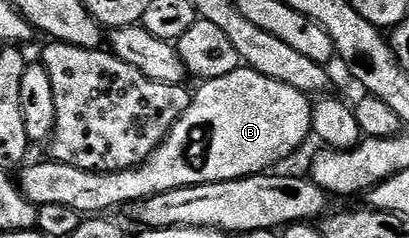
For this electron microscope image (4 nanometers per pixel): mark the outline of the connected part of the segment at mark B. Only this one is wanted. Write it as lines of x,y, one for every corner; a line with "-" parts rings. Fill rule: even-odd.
246,67
235,69
229,75
221,75
212,81
203,81
200,86
199,90
194,90
189,107
183,112
181,119
177,119
155,154
142,165
116,173
97,173
93,169
82,169
44,159
36,165
28,164
19,174
24,173
20,176
18,174
17,184
20,191
37,206
62,203
64,207
73,207
73,211
84,215
103,215
108,212
106,209
115,209
118,205
127,207
165,191
266,174
270,165
275,165
278,161
285,160
290,153
297,152
306,143
307,137
312,136
313,101
308,94
297,91
297,87
277,83
277,79
269,79

